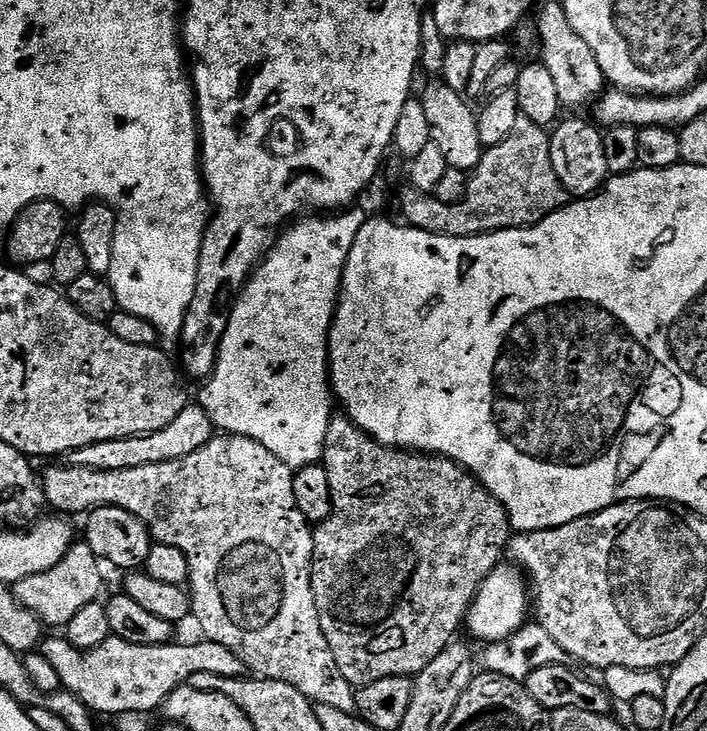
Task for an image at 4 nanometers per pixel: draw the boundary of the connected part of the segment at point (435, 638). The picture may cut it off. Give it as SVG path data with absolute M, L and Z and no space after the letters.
M333 415L326 430L324 447L322 466L326 470L326 478L330 478L332 513L330 518L315 525L312 534L312 589L322 634L326 634L326 642L330 642L330 654L334 654L338 670L342 670L342 678L346 678L346 682L354 686L378 682L378 678L415 678L423 668L430 666L430 662L434 662L434 658L438 658L438 654L442 654L442 650L446 650L448 644L457 639L456 631L465 627L472 599L478 594L488 575L505 559L510 548L510 537L514 532L512 523L508 520L508 511L492 498L471 472L461 468L455 460L423 452L388 448L365 434L347 415Z

